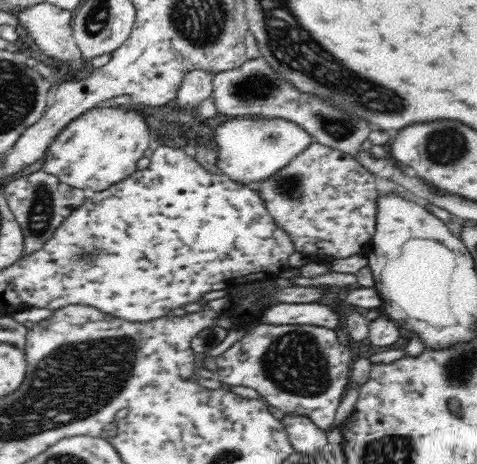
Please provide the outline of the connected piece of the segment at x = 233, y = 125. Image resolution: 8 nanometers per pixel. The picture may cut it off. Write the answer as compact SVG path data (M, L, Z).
M263 116L261 119L236 117L223 120L224 124L220 124L214 133L218 172L246 186L253 187L262 180L268 180L314 142L303 128L284 118Z

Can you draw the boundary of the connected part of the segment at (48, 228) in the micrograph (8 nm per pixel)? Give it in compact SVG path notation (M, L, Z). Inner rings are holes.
M42 170L28 174L18 175L4 185L5 199L9 209L14 213L24 235L23 256L28 257L32 252L40 250L48 238L52 238L54 230L58 228L78 206L86 202L89 192L85 189L64 185L59 178Z

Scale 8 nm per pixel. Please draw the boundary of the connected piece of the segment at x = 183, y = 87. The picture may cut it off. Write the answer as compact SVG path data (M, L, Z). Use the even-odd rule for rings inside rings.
M204 69L186 72L176 96L180 108L182 110L197 108L203 100L206 100L213 92L214 77L212 72Z

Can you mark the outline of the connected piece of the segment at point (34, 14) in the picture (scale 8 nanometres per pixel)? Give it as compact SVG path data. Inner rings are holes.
M41 2L30 8L22 8L22 10L10 10L18 20L21 29L26 29L26 34L40 50L54 61L62 62L72 70L83 70L85 62L79 46L73 37L72 16L69 10L64 10L50 4L49 2Z

